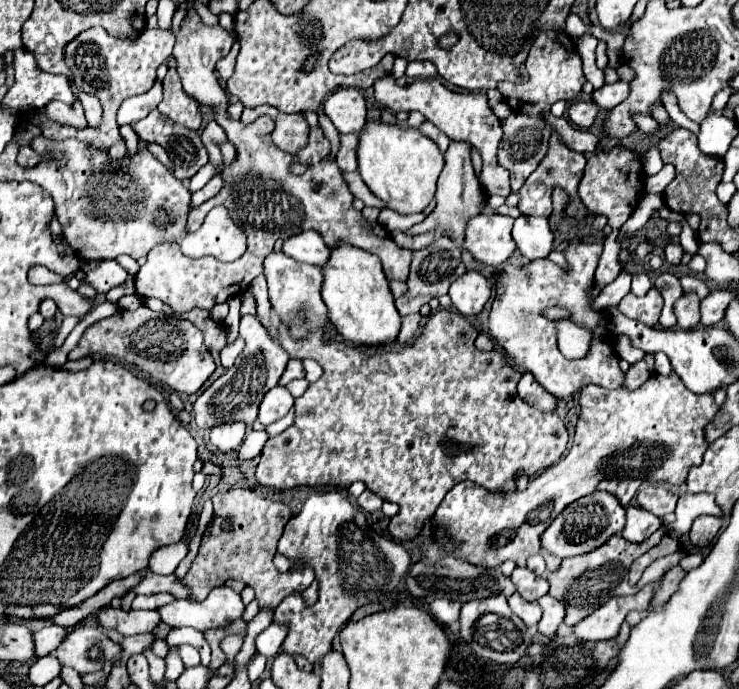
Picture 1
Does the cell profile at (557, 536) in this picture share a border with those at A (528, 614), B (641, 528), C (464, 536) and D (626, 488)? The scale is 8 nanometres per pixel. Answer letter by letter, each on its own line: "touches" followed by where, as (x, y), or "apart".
A: apart
B: touches (625, 520)
C: touches (559, 515)
D: touches (613, 496)

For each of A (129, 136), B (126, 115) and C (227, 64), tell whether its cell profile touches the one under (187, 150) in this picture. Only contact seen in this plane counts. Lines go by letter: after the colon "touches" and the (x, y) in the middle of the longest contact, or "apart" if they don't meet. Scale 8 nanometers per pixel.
A: touches (134, 131)
B: touches (143, 117)
C: apart

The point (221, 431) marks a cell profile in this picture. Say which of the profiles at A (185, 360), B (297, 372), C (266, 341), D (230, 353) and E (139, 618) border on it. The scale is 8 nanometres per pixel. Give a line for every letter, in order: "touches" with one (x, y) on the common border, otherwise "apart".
A: apart
B: apart
C: touches (230, 423)
D: apart
E: apart

